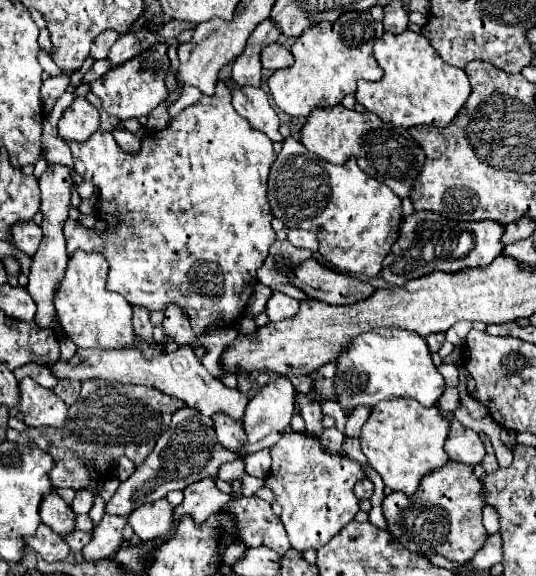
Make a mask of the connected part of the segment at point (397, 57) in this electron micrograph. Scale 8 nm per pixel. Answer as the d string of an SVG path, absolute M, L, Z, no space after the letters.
M409 29L399 35L385 33L375 41L373 55L385 75L375 83L359 81L355 99L385 123L407 129L413 125L447 127L467 101L471 87L465 71L447 65L421 33L413 33Z

